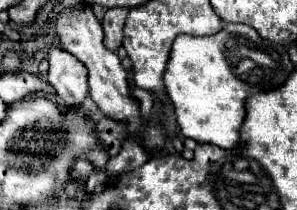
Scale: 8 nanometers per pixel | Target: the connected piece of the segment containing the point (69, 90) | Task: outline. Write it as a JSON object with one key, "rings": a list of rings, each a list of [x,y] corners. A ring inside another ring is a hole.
{"rings":[[[52,47],[48,51],[48,61],[48,83],[56,89],[56,95],[62,97],[66,105],[82,105],[88,95],[88,73],[84,63],[62,47]]]}

